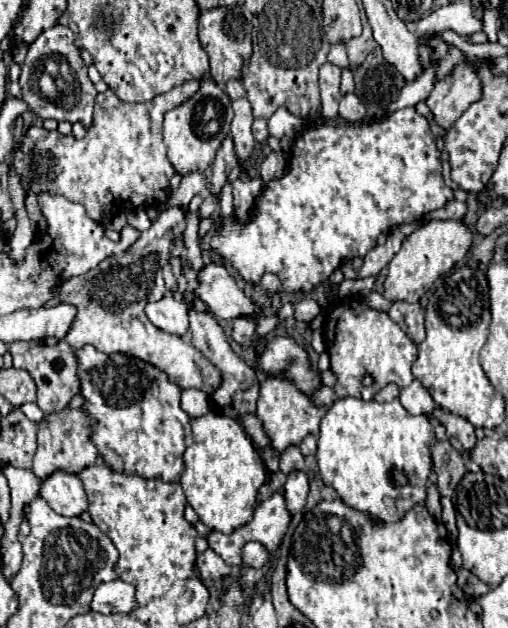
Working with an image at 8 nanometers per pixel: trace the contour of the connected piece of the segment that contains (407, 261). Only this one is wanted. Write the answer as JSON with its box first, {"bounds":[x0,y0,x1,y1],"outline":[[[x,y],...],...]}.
{"bounds":[384,218,474,302],"outline":[[[458,218],[430,220],[428,224],[422,224],[402,242],[402,248],[390,260],[388,276],[384,282],[384,296],[388,296],[388,300],[392,302],[396,300],[418,302],[442,274],[454,270],[464,260],[464,256],[472,248],[472,242],[474,234]]]}

